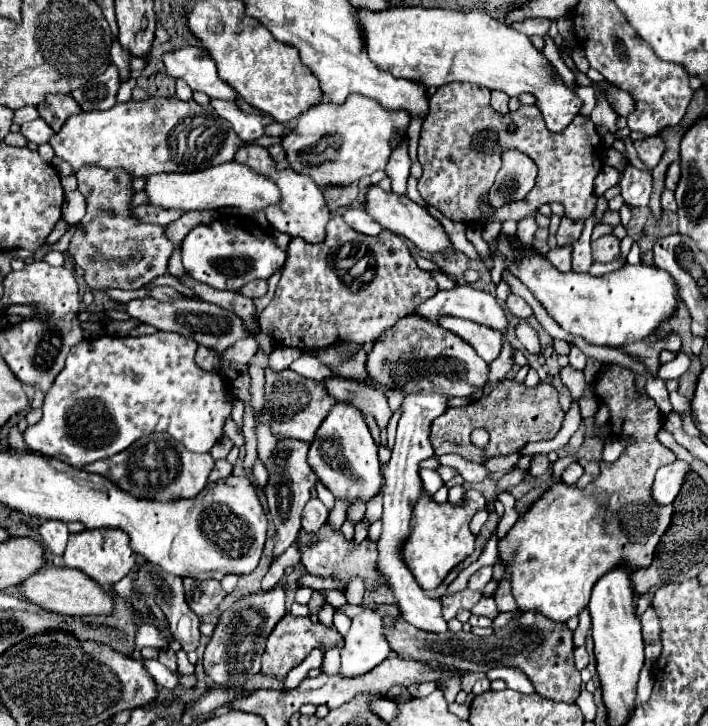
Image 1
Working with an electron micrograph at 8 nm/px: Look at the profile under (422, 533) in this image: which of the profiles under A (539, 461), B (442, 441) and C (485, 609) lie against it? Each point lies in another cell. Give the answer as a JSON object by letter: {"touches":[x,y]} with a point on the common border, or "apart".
{"A":"apart","B":"apart","C":"apart"}

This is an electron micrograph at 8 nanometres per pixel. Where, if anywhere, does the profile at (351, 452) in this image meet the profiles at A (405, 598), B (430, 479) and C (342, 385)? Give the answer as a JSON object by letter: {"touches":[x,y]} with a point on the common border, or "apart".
{"A":{"touches":[382,477]},"B":"apart","C":{"touches":[352,406]}}

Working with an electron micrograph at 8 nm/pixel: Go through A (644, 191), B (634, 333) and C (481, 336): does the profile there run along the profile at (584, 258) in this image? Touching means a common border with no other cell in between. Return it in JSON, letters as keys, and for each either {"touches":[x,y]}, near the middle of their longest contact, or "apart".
{"A":"apart","B":{"touches":[579,272]},"C":"apart"}

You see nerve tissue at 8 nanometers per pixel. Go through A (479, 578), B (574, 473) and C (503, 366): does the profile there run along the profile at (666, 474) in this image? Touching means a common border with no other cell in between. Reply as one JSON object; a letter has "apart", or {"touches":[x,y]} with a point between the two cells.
{"A":"apart","B":"apart","C":"apart"}

